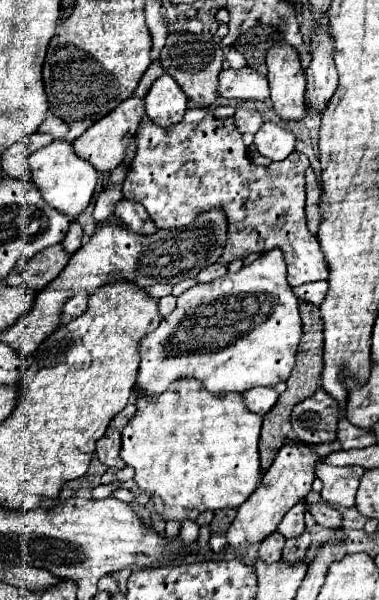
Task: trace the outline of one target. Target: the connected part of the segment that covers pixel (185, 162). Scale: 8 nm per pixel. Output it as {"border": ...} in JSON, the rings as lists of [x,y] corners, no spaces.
{"border":[[[189,109],[181,123],[171,127],[159,127],[145,119],[137,129],[137,149],[131,161],[123,195],[141,203],[153,223],[159,229],[185,227],[199,213],[209,211],[211,207],[223,207],[229,221],[229,241],[223,249],[219,263],[229,265],[235,259],[245,259],[251,253],[267,253],[273,247],[283,251],[287,265],[287,281],[291,287],[305,285],[313,281],[327,279],[327,265],[323,259],[323,251],[319,247],[317,237],[307,231],[305,221],[305,171],[309,167],[309,159],[303,153],[291,153],[287,159],[279,163],[271,163],[269,167],[257,167],[247,159],[245,143],[241,133],[237,131],[233,119],[217,119],[207,109]]]}

